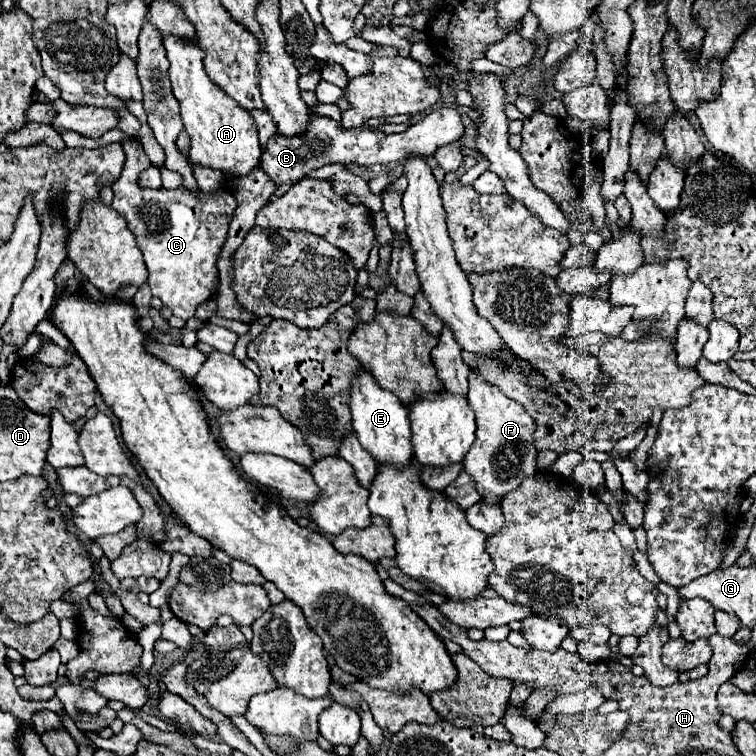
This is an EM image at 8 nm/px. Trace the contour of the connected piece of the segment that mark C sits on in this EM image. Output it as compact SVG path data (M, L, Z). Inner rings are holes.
M137 140L123 142L125 164L117 182L113 182L113 208L125 216L129 230L135 234L139 250L143 252L149 270L149 286L153 296L161 298L163 306L171 308L175 316L189 320L197 306L215 294L219 284L217 258L225 244L229 220L237 200L229 188L219 188L215 196L193 196L187 188L177 190L147 190L137 184L139 174L151 166L143 146Z

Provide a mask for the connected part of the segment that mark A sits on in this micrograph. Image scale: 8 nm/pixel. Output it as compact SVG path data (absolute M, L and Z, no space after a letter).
M165 36L163 38L163 46L167 50L167 60L171 62L169 66L169 78L171 78L171 88L173 88L173 96L177 98L179 106L181 106L181 118L185 124L187 134L191 136L191 148L189 148L189 160L193 164L201 164L201 166L209 166L221 172L233 172L237 176L245 176L249 174L261 158L261 146L259 146L259 138L257 138L257 126L253 116L243 110L241 106L237 106L229 96L225 96L225 92L221 88L217 88L211 78L205 74L203 70L203 50L197 46L197 40L181 40L177 36Z

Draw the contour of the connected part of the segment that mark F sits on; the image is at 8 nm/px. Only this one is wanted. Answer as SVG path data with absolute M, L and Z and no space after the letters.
M477 372L469 374L467 400L475 410L477 438L465 454L465 472L475 480L477 492L489 504L497 504L507 492L515 490L525 478L537 472L537 448L533 444L535 420L521 404L507 398L495 384L481 380Z

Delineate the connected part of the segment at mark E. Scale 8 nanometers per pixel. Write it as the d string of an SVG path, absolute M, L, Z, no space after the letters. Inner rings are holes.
M361 366L357 376L351 380L349 388L349 408L351 408L351 424L359 436L361 446L373 454L377 462L405 466L413 458L411 448L411 426L409 426L409 410L407 406L389 390L381 388L369 368Z

